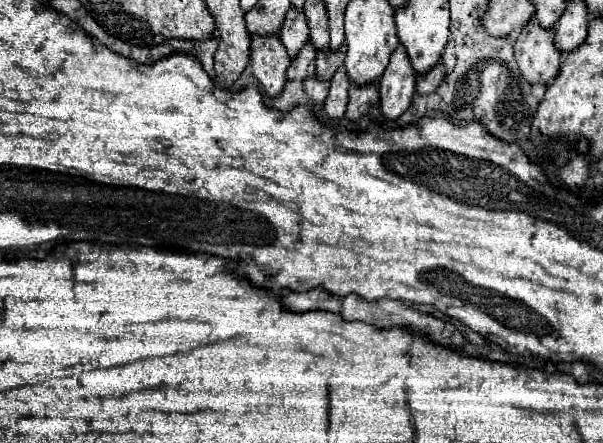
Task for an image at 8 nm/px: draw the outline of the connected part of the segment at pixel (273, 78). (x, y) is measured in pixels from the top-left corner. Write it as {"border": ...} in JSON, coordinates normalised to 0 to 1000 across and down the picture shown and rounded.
{"border":[[[418,86],[415,153],[448,221],[461,221],[474,190],[481,131],[464,86]]]}

